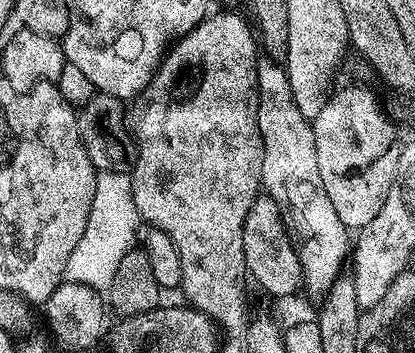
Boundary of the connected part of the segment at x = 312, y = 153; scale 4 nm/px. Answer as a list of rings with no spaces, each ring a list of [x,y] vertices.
[[[262,61],[256,67],[256,116],[264,142],[262,187],[284,212],[287,226],[294,236],[296,252],[304,274],[303,286],[312,291],[331,292],[344,258],[350,255],[350,228],[334,213],[334,204],[326,197],[322,173],[318,173],[318,149],[314,149],[314,129],[295,104],[288,72],[276,61]]]

